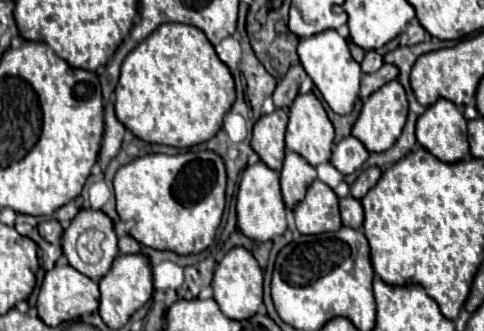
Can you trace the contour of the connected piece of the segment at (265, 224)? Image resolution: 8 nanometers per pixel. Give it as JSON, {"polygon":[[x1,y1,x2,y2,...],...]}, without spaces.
{"polygon":[[263,162,247,166,243,172,243,180,239,184,237,194,237,226,245,236,257,242,273,240,275,236,281,236,287,230,287,208,281,196,279,172,271,170]]}

